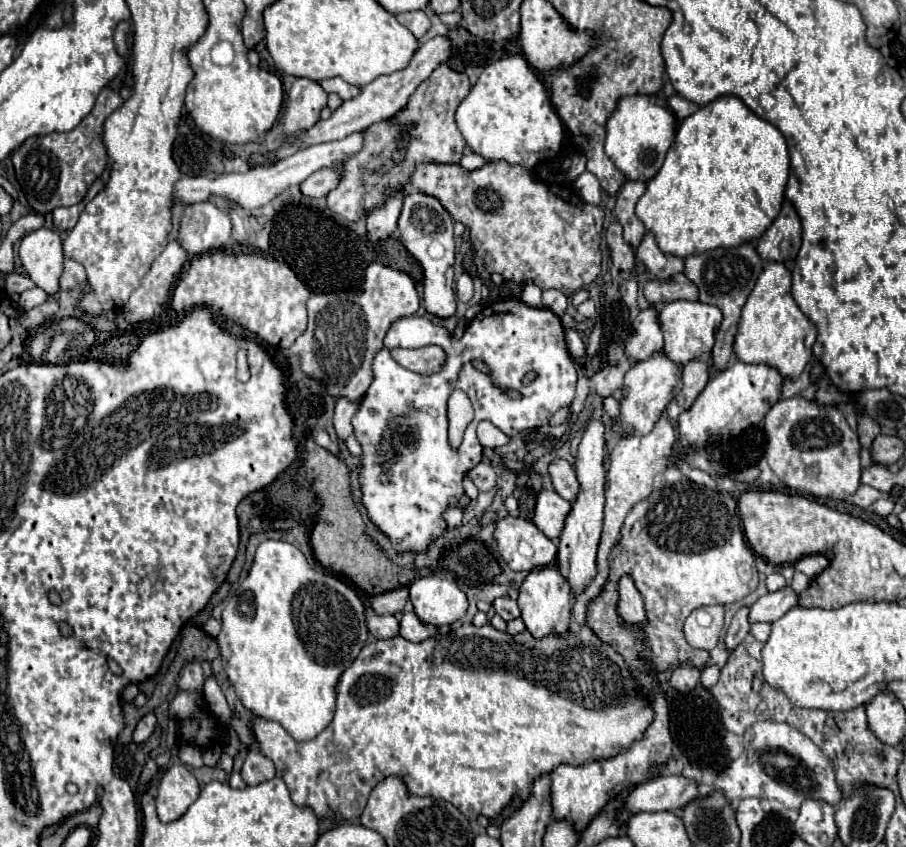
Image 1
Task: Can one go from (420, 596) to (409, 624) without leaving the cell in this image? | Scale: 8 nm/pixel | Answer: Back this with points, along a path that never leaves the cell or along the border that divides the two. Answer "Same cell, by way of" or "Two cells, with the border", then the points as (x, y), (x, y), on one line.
Two cells, with the border (414, 612), (424, 623), (434, 625), (438, 628)

